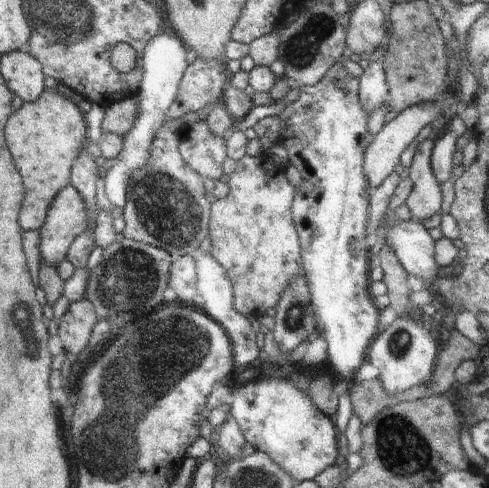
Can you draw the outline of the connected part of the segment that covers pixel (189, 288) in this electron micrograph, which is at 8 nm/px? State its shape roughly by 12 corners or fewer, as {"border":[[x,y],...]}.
{"border":[[195,254],[171,268],[171,286],[180,300],[196,306],[199,273]]}

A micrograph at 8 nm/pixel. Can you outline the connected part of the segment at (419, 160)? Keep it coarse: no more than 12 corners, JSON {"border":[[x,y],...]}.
{"border":[[434,141],[416,148],[405,202],[412,216],[439,213],[442,191],[431,167]]}

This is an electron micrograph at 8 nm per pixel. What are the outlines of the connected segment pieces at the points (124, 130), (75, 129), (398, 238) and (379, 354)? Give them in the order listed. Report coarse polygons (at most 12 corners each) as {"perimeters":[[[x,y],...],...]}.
{"perimeters":[[[135,96],[107,109],[102,132],[128,135],[136,122]],[[47,89],[8,124],[28,200],[26,230],[44,228],[73,183],[86,113]],[[412,219],[387,220],[385,242],[409,275],[438,276],[434,242]],[[398,316],[368,349],[393,397],[436,380],[436,336]]]}

